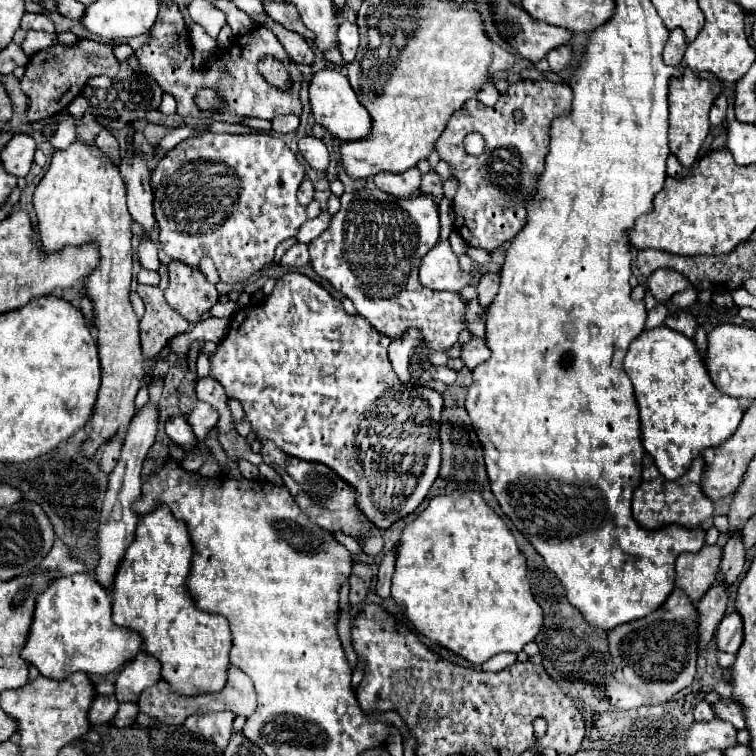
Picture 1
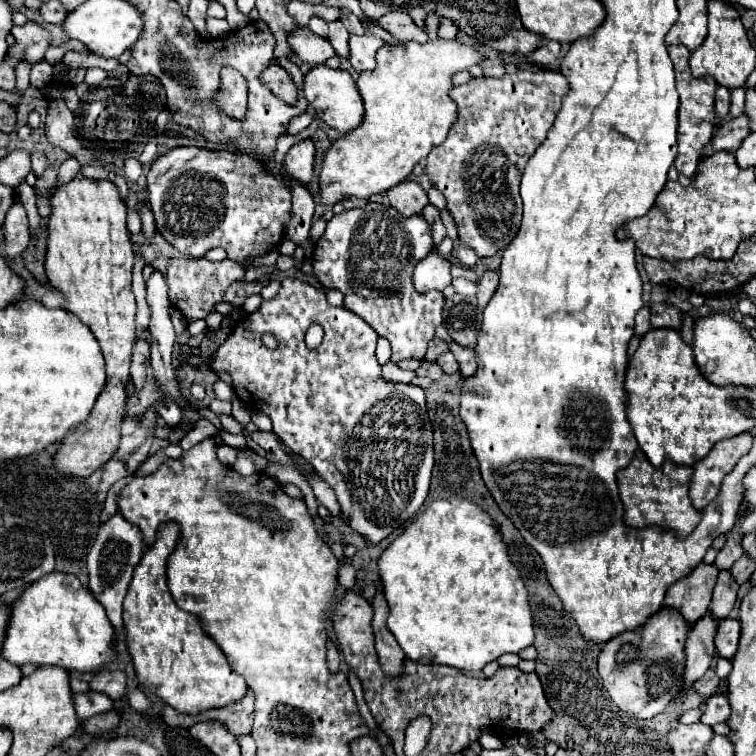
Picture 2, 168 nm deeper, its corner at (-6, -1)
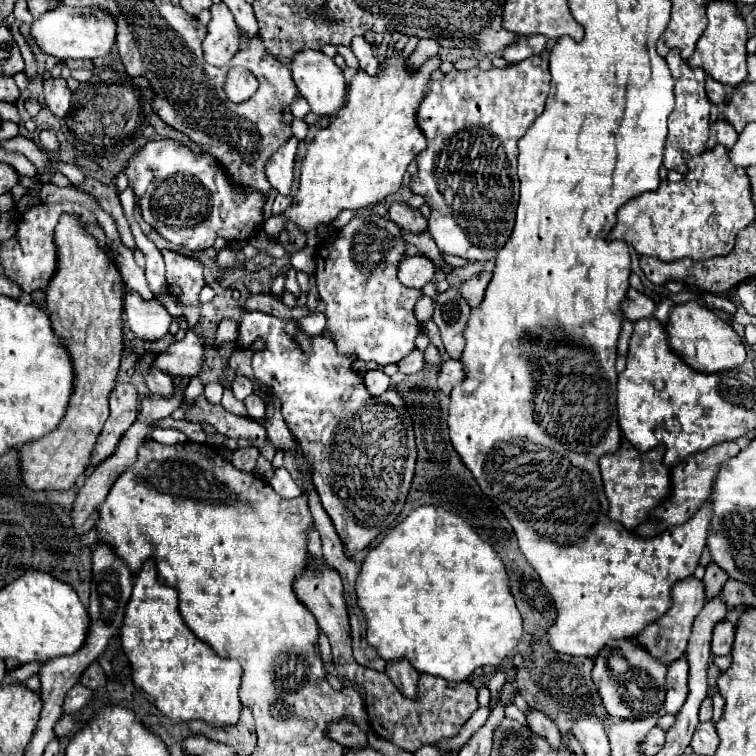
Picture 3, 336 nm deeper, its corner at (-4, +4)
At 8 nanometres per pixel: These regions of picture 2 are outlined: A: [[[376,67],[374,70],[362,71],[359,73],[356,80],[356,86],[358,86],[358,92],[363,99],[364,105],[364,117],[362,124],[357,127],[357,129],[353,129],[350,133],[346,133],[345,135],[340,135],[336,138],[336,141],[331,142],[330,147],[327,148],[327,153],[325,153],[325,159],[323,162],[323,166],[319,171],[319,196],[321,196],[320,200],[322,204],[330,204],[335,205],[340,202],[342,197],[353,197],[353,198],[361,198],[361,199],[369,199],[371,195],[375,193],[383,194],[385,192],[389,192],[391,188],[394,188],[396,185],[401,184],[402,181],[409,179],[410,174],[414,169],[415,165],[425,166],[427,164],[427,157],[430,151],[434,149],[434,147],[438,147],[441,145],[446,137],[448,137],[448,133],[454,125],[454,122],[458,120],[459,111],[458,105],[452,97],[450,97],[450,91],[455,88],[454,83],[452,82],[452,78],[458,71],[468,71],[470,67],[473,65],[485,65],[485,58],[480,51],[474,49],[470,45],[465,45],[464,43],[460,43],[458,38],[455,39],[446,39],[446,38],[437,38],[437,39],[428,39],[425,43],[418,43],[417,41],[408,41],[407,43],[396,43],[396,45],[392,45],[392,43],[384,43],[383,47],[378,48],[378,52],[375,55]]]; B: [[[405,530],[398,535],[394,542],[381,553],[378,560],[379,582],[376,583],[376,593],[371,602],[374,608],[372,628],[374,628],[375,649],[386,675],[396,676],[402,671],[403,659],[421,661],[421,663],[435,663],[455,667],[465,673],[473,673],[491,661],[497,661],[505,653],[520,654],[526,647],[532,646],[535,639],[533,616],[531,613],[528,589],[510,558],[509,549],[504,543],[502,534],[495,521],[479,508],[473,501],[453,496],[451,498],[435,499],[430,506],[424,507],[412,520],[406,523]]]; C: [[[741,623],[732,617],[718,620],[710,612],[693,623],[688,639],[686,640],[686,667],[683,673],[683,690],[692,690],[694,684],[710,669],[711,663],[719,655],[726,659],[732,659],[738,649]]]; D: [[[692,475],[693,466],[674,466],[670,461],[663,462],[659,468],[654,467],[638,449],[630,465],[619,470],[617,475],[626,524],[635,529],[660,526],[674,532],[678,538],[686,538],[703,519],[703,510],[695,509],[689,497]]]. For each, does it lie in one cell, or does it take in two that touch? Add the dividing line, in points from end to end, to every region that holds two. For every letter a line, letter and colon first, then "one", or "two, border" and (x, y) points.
A: one
B: two, border (380, 581), (382, 595), (388, 607), (386, 627), (406, 657)
C: two, border (719, 620), (714, 637), (715, 651), (718, 654)
D: one

